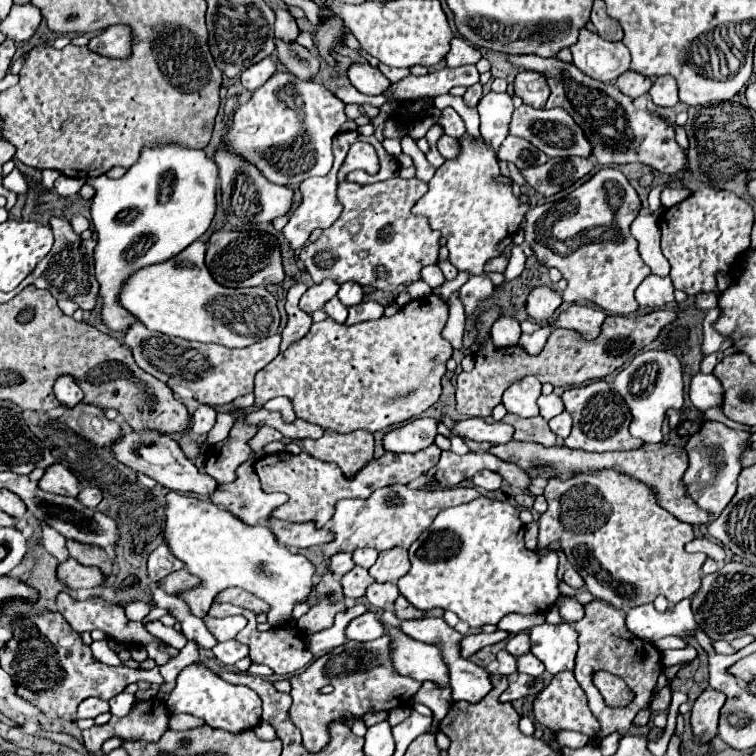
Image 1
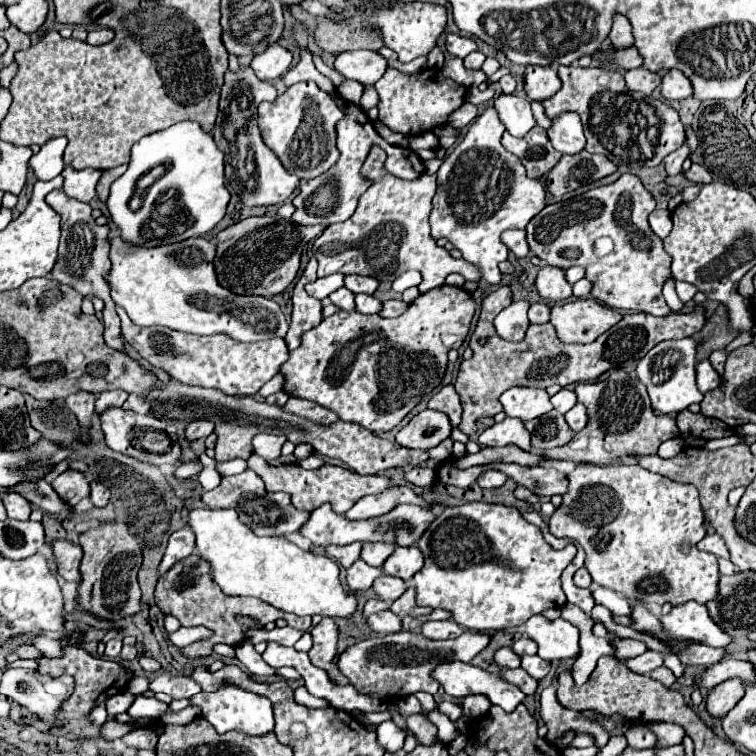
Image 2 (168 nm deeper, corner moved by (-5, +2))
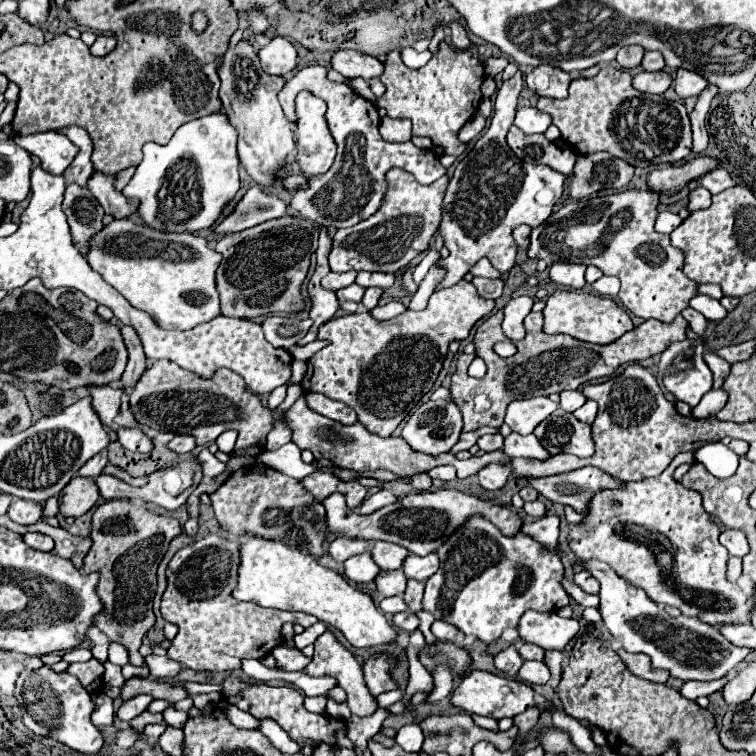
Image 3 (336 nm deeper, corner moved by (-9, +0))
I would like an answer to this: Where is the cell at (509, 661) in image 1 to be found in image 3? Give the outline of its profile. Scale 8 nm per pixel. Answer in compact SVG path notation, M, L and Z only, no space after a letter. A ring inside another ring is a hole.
M511 644L509 648L505 648L505 650L501 650L501 652L495 656L495 668L501 670L501 672L505 672L505 674L511 676L511 678L517 676L521 664L523 664L523 658L519 656L519 652L517 652L517 648L515 648L513 644Z

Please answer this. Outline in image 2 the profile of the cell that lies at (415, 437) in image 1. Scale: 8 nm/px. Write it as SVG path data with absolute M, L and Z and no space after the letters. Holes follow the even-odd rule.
M425 410L413 416L413 420L401 428L395 436L395 442L403 448L433 448L451 434L451 424L447 414Z

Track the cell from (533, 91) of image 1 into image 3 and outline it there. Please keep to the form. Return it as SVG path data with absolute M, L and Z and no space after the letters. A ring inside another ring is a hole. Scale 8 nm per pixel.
M543 64L543 66L537 66L531 74L527 74L525 82L527 86L539 94L539 96L549 96L549 98L567 98L567 88L569 88L569 82L573 80L571 74L563 72L561 68L555 68L555 66L549 66L549 64Z

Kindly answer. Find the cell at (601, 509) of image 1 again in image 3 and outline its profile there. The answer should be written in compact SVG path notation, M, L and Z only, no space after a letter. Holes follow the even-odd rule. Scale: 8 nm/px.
M695 451L678 454L669 465L669 468L667 468L661 476L657 476L657 478L647 478L647 480L639 480L639 482L627 482L627 488L623 488L623 490L619 490L619 488L615 488L615 490L601 490L599 496L595 496L595 500L591 500L591 512L585 516L585 522L583 522L581 526L571 526L571 530L569 530L569 548L575 552L575 556L577 556L579 560L591 560L591 558L595 558L595 560L607 562L621 578L625 578L625 580L633 582L635 586L643 588L651 600L655 600L657 604L663 604L663 606L677 606L685 616L695 616L695 618L699 618L699 620L703 620L703 622L707 622L707 624L711 624L711 626L747 624L747 622L751 620L751 598L749 598L747 594L743 594L743 590L741 590L737 584L733 584L733 582L729 582L729 580L725 578L729 552L727 552L725 546L719 544L719 532L721 532L719 526L717 526L717 524L711 520L711 516L705 512L705 508L703 508L703 504L701 504L699 492L681 486L681 484L675 482L675 478L673 478L673 472L675 472L675 468L677 468L679 464L691 464L695 461L694 454Z

